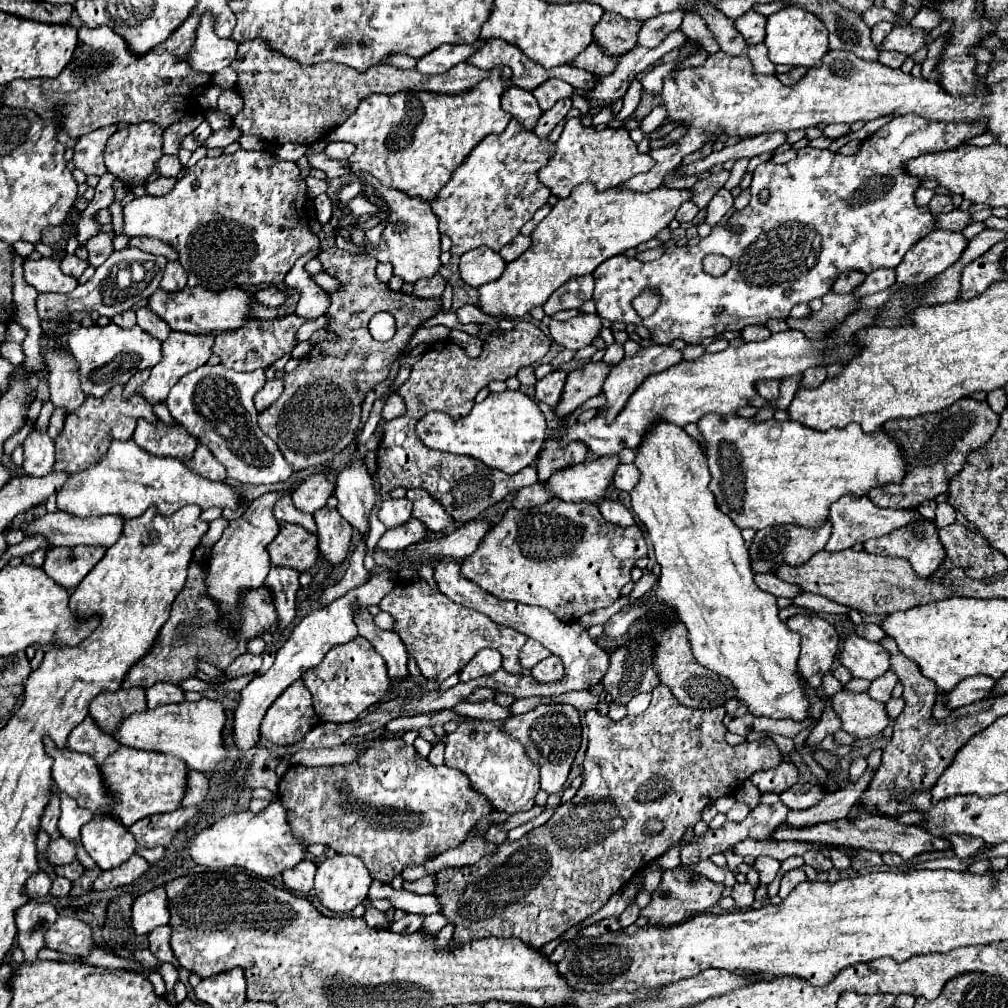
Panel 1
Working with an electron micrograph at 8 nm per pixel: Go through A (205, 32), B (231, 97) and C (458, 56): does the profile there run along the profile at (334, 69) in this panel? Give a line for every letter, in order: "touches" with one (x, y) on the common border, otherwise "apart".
A: touches (235, 54)
B: touches (243, 101)
C: touches (438, 73)

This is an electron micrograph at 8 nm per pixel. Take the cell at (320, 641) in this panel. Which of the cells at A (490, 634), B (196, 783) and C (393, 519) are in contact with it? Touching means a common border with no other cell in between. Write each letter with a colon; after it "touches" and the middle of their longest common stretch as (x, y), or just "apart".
A: touches (387, 594)
B: apart
C: apart

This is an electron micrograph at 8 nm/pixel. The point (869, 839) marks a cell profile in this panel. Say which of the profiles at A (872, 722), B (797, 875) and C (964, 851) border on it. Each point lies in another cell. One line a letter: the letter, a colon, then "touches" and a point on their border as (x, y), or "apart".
A: apart
B: apart
C: touches (950, 842)

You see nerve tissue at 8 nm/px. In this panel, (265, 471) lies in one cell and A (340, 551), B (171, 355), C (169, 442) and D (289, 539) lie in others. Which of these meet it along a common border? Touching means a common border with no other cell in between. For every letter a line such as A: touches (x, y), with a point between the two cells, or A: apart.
A: apart
B: touches (181, 377)
C: touches (188, 432)
D: apart

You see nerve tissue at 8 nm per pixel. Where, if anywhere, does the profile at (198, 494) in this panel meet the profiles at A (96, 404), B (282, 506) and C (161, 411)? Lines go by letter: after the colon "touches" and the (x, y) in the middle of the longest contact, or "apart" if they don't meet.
A: touches (103, 456)
B: apart
C: apart

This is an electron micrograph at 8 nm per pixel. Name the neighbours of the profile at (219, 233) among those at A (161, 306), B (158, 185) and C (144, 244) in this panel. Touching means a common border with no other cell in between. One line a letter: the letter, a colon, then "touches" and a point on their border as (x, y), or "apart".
A: touches (214, 290)
B: touches (165, 194)
C: touches (161, 241)

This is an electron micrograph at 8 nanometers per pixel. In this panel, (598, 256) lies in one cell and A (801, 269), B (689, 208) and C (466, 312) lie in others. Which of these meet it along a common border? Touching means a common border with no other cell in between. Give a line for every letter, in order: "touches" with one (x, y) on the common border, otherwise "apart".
A: touches (605, 260)
B: touches (679, 207)
C: touches (487, 313)

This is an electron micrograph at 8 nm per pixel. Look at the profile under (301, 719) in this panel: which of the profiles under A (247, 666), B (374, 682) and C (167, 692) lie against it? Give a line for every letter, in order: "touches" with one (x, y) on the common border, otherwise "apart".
A: apart
B: touches (312, 699)
C: apart

